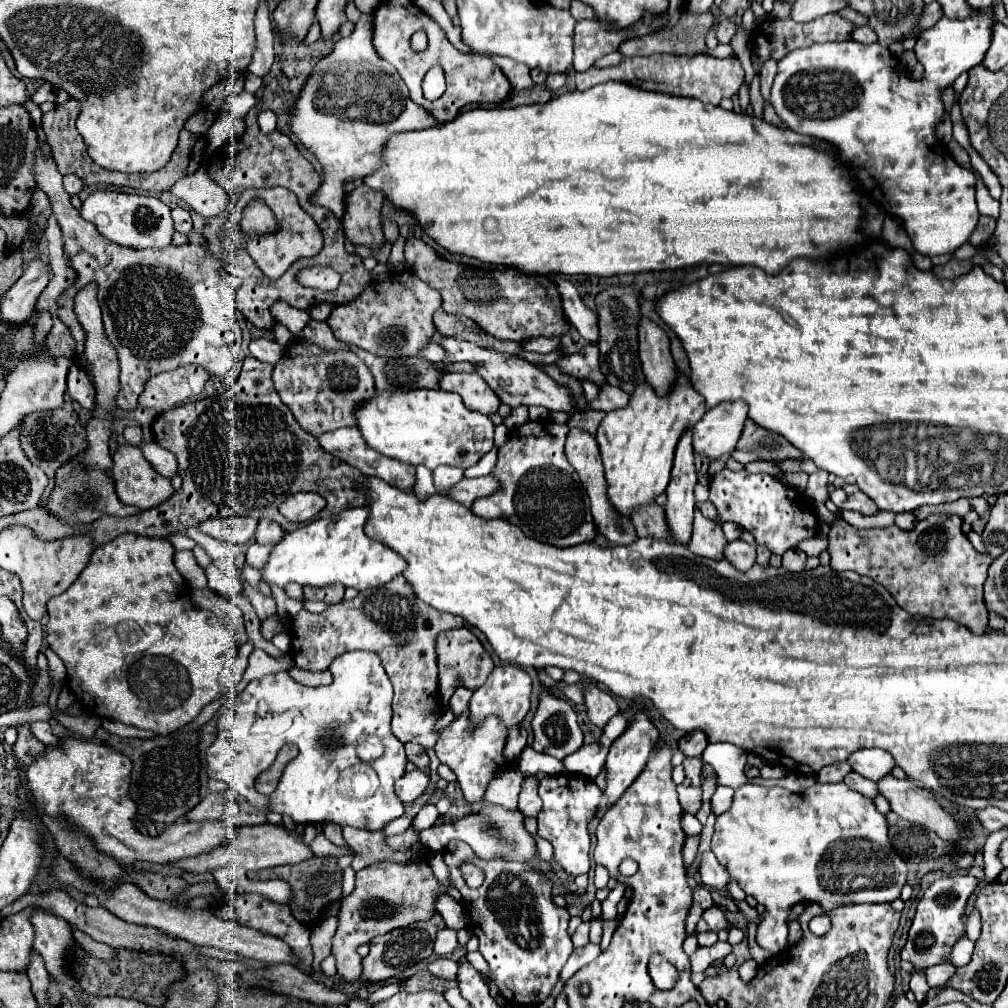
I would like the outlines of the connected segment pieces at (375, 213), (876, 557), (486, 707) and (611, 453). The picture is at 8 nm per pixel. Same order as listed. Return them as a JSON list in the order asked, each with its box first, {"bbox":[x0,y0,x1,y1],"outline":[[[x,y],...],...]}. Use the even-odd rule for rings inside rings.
[{"bbox":[343,187,385,251],"outline":[[[357,187],[351,195],[345,197],[345,201],[347,201],[343,217],[345,237],[353,245],[365,245],[373,251],[381,249],[385,243],[379,221],[383,195],[369,187]]]},{"bbox":[829,515,991,635],"outline":[[[929,515],[927,519],[919,521],[913,531],[901,531],[897,525],[891,527],[873,527],[873,529],[855,529],[849,527],[841,517],[831,525],[829,531],[829,553],[831,553],[831,567],[835,571],[855,571],[863,577],[875,579],[883,585],[893,599],[899,603],[901,609],[909,611],[911,615],[925,615],[931,619],[953,619],[973,633],[981,635],[987,631],[987,607],[983,603],[983,583],[987,579],[987,569],[991,565],[991,557],[979,555],[973,545],[969,543],[967,535],[961,531],[961,517],[959,515]]]},{"bbox":[469,665,531,727],"outline":[[[497,665],[489,679],[473,693],[469,709],[471,709],[471,719],[473,721],[481,721],[489,715],[497,715],[501,717],[509,727],[517,725],[525,719],[527,711],[529,711],[529,697],[531,697],[531,677],[517,665]]]},{"bbox":[597,373,705,515],"outline":[[[677,373],[673,389],[659,397],[655,389],[643,381],[635,387],[629,403],[605,415],[597,429],[597,443],[605,465],[605,477],[609,485],[609,499],[621,511],[629,515],[633,505],[643,505],[661,495],[669,483],[673,467],[675,447],[681,435],[691,429],[705,415],[705,401],[693,389],[687,375]]]}]

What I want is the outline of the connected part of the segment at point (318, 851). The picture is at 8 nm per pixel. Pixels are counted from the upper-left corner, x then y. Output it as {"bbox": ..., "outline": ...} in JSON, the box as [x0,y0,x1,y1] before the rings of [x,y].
{"bbox":[311,833,349,855],"outline":[[[319,833],[319,835],[311,841],[311,849],[313,849],[315,855],[337,855],[337,851],[341,851],[341,855],[347,855],[347,853],[349,853],[347,849],[335,847],[331,841],[327,841],[323,833]]]}

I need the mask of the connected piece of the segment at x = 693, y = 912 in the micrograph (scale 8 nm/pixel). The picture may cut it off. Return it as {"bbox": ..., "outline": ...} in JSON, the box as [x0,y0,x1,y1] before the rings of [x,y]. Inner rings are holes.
{"bbox":[685,883,714,935],"outline":[[[700,883],[699,886],[693,890],[693,903],[685,920],[686,933],[689,933],[689,935],[695,933],[695,927],[702,913],[713,905],[714,901],[710,895],[710,891]]]}

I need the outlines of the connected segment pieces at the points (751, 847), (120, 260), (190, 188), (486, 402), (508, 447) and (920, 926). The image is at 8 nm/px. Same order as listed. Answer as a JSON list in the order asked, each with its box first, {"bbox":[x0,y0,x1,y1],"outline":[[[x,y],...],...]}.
[{"bbox":[711,783,907,955],"outline":[[[815,783],[799,795],[783,787],[741,785],[733,795],[733,805],[715,821],[711,851],[739,887],[765,907],[757,929],[757,943],[771,955],[787,949],[787,921],[793,905],[819,903],[825,909],[835,909],[855,903],[891,903],[907,881],[907,865],[891,845],[885,815],[875,809],[873,799],[845,787],[845,783]]]},{"bbox":[33,143,243,411],"outline":[[[37,143],[37,149],[33,151],[35,155],[35,163],[33,163],[33,175],[35,175],[35,183],[37,189],[45,191],[53,215],[61,227],[63,233],[63,249],[67,255],[67,263],[69,267],[75,271],[77,279],[71,287],[67,287],[59,299],[59,311],[57,317],[71,329],[75,341],[77,341],[77,359],[75,363],[79,367],[85,369],[85,373],[91,379],[91,369],[89,369],[89,361],[85,359],[83,351],[85,351],[85,331],[81,327],[81,323],[75,317],[73,311],[73,299],[77,295],[79,289],[83,289],[89,283],[97,283],[97,299],[101,305],[101,313],[103,313],[103,327],[105,327],[105,335],[107,339],[113,343],[117,357],[119,357],[119,385],[121,391],[115,397],[117,407],[121,407],[123,411],[131,411],[138,405],[139,395],[145,389],[145,383],[149,381],[149,377],[165,373],[165,371],[173,371],[185,363],[197,363],[201,367],[205,367],[213,377],[221,377],[225,375],[231,367],[233,367],[233,357],[237,357],[239,349],[241,349],[241,341],[243,341],[243,331],[239,327],[239,311],[235,305],[223,305],[221,295],[219,295],[219,283],[223,279],[223,265],[221,259],[217,257],[217,253],[213,253],[209,249],[209,243],[185,243],[185,245],[169,245],[165,249],[129,249],[129,247],[121,247],[113,241],[109,241],[107,237],[103,237],[93,223],[85,221],[81,217],[81,213],[69,203],[69,193],[63,189],[61,183],[61,173],[57,171],[57,165],[53,161],[53,157],[45,155],[41,151],[41,143]]]},{"bbox":[169,167,229,217],"outline":[[[203,167],[193,175],[183,177],[175,185],[171,185],[169,193],[183,199],[191,209],[195,209],[203,217],[221,215],[229,201],[227,193],[215,181],[209,179]]]},{"bbox":[441,373,501,415],"outline":[[[477,373],[445,375],[445,377],[441,377],[441,389],[459,393],[467,409],[483,413],[483,415],[497,413],[497,409],[501,405],[495,391]]]},{"bbox":[471,419,597,547],"outline":[[[549,419],[527,421],[515,429],[509,441],[499,449],[497,467],[493,469],[503,489],[497,491],[499,495],[489,495],[489,499],[477,499],[471,507],[473,513],[483,519],[507,519],[527,537],[555,547],[573,547],[593,541],[597,527],[591,517],[589,497],[577,471],[565,457],[567,433],[567,425],[557,425]]]},{"bbox":[901,875,977,969],"outline":[[[953,875],[953,877],[941,877],[933,881],[917,905],[917,913],[913,917],[907,943],[901,949],[901,959],[913,963],[915,969],[927,969],[931,965],[949,961],[953,945],[961,937],[965,937],[963,915],[967,909],[967,899],[971,897],[975,885],[977,885],[977,879],[969,875]]]}]

